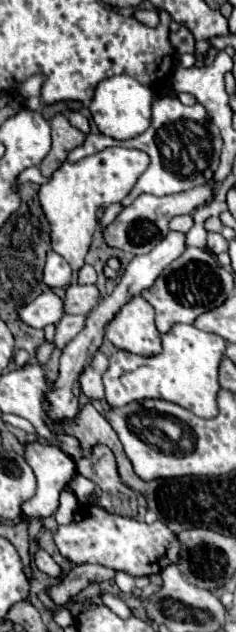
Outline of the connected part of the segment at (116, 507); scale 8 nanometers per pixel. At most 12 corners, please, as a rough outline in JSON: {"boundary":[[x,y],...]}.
{"boundary":[[106,445],[76,463],[100,487],[100,505],[122,517],[138,515],[136,495],[120,481]]}

